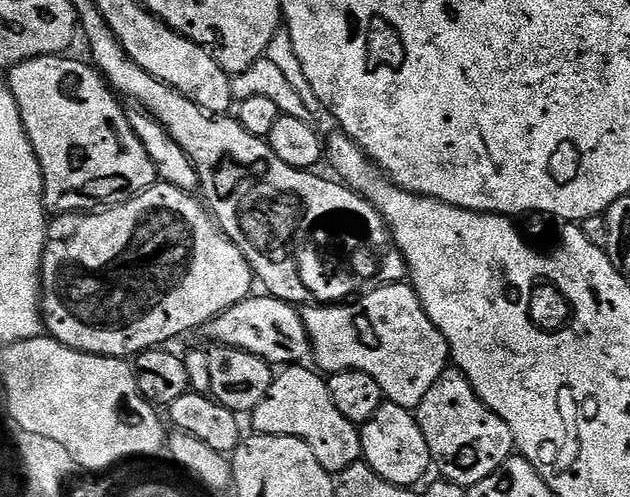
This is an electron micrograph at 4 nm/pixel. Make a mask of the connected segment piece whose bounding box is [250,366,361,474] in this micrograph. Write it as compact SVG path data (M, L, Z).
M288 366L273 375L270 390L266 390L266 398L262 398L262 402L258 402L258 406L250 414L251 431L261 436L298 438L306 442L310 450L314 450L314 458L318 458L318 462L326 471L330 474L339 474L361 459L360 428L346 418L342 418L338 406L334 406L334 398L330 398L327 379L319 371L309 368L308 366Z

